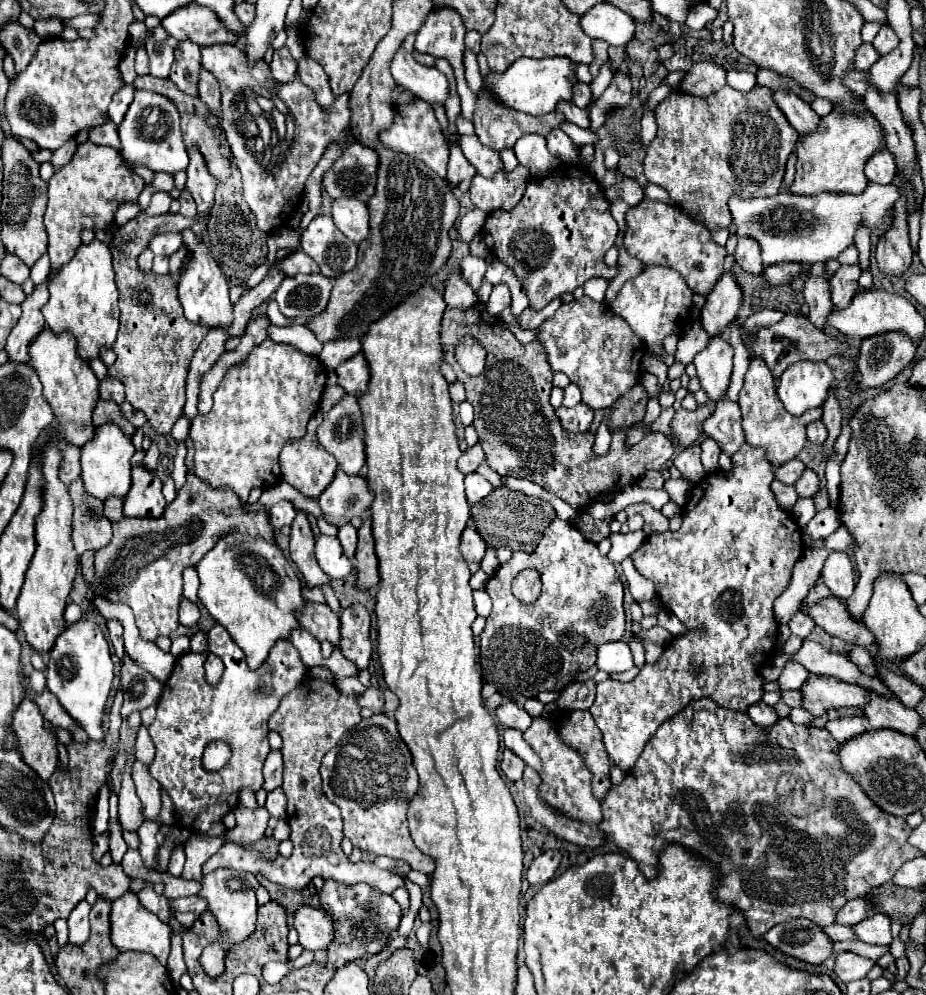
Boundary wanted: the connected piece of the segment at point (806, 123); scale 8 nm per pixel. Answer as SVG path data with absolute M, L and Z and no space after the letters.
M776 90L774 98L776 98L776 104L780 106L780 110L784 112L784 116L788 118L788 122L796 128L796 132L800 136L810 134L818 128L820 116L812 110L812 106L808 102L804 102L802 98L798 98L792 92L782 92L782 90Z

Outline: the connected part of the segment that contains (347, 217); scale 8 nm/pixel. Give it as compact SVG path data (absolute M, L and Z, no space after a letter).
M340 198L332 204L334 224L354 242L360 244L370 232L370 214L364 202L356 198Z

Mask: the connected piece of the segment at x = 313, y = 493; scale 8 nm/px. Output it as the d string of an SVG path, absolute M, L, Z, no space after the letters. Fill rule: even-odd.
M320 410L310 418L308 422L308 430L300 440L290 440L286 442L286 446L280 452L280 470L282 470L282 480L286 480L288 484L292 484L296 490L300 490L304 496L308 498L318 498L324 488L328 486L328 482L334 478L334 472L338 468L338 462L332 458L332 454L328 454L324 450L324 446L318 442L316 438L316 430L322 422L322 414Z

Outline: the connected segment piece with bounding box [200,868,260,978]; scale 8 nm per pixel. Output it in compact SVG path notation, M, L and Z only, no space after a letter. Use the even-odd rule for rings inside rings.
M220 868L220 870L214 870L212 874L204 876L200 896L204 896L208 900L208 910L212 914L216 914L216 920L220 922L222 930L226 932L226 934L222 934L220 940L214 942L214 946L208 946L204 950L204 954L200 956L200 962L202 962L204 970L212 978L216 978L216 976L220 976L224 972L224 952L228 948L232 948L236 942L242 942L244 938L248 938L248 934L252 934L252 930L256 926L256 910L258 910L256 890L258 888L260 888L260 882L250 872Z

